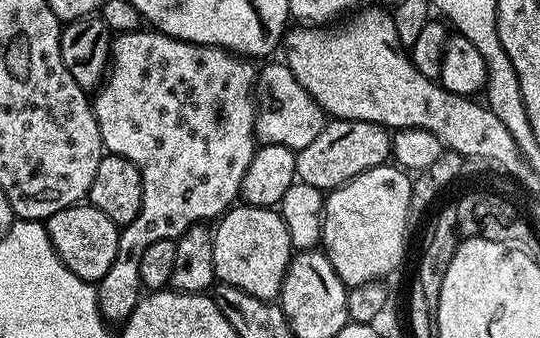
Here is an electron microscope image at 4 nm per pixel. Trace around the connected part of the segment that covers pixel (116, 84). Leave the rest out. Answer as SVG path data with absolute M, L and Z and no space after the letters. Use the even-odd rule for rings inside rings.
M144 29L125 31L116 34L114 38L112 38L109 70L106 72L101 86L93 95L95 116L97 117L97 125L101 129L104 148L106 148L110 154L120 155L129 161L133 161L133 165L137 165L137 169L141 173L141 185L143 186L141 209L133 222L126 224L126 226L120 230L119 240L117 241L117 257L113 261L113 265L109 265L109 273L105 273L105 277L98 280L97 283L99 305L103 310L104 316L111 321L114 321L114 319L126 321L133 313L133 309L139 304L141 292L144 290L144 285L141 281L141 253L145 253L145 249L149 249L149 245L153 245L153 241L165 241L166 239L178 241L190 227L197 227L211 221L207 219L215 221L226 215L232 207L236 206L237 200L240 198L243 190L243 178L257 150L257 136L255 133L255 119L257 116L257 67L255 69L254 65L251 64L254 62L248 61L246 58L240 57L238 54L232 53L222 47L207 47L203 43L187 43L183 39L174 39L171 35L165 35L161 31L154 29L143 30ZM171 71L175 71L177 75L181 75L181 77L179 77L179 79L183 79L181 83L185 83L185 89L187 89L187 91L193 91L195 101L197 101L199 97L203 97L201 93L205 93L205 99L215 99L215 95L217 95L217 97L219 97L219 103L221 103L221 99L223 99L223 101L227 99L225 123L219 123L219 121L195 121L195 125L193 125L193 135L191 135L189 139L179 139L179 129L171 129ZM235 97L237 97L237 101L243 97L243 111L241 111L241 107L237 107L239 111L229 109L229 105L235 101Z

